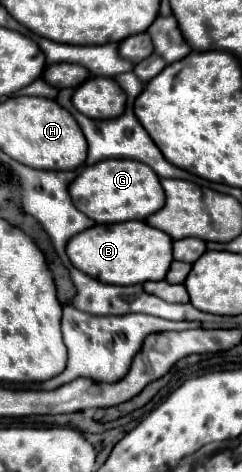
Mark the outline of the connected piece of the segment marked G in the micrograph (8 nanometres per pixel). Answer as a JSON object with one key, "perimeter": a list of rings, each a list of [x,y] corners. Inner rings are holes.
{"perimeter":[[[104,159],[86,167],[70,183],[70,195],[76,209],[96,223],[122,223],[132,219],[144,221],[148,215],[164,207],[164,189],[160,179],[152,173],[152,169],[148,169],[148,165],[134,159]]]}

